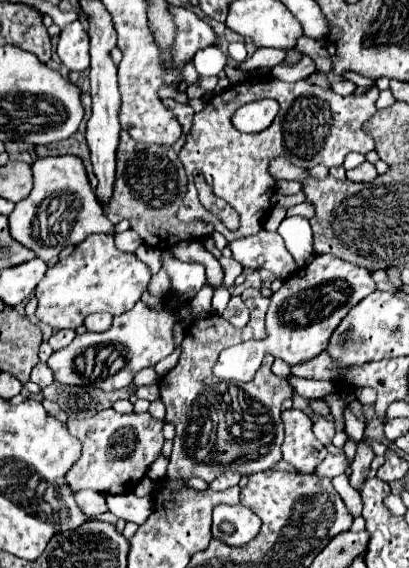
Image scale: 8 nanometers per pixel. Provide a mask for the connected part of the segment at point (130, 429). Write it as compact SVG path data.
M112 408L98 412L92 418L76 420L68 418L68 430L82 442L82 456L66 474L66 482L74 492L84 488L104 494L130 492L148 472L150 464L160 456L164 436L162 420L156 420L148 412L144 414L118 414Z

